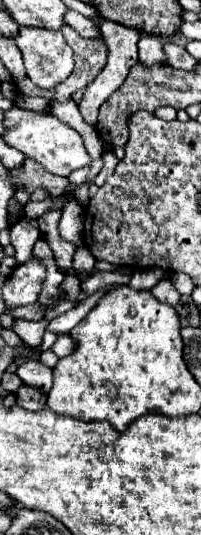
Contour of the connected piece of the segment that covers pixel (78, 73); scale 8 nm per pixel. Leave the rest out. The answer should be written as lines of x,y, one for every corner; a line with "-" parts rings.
70,26
62,28
62,34
64,34
68,46
74,50
72,74
50,90
36,90
36,86
24,78
24,80
16,82
16,92
20,92
22,96
42,96
48,100
68,102
76,90
86,88
98,76
98,72
106,64
106,56
108,56
104,40
102,38
84,40

